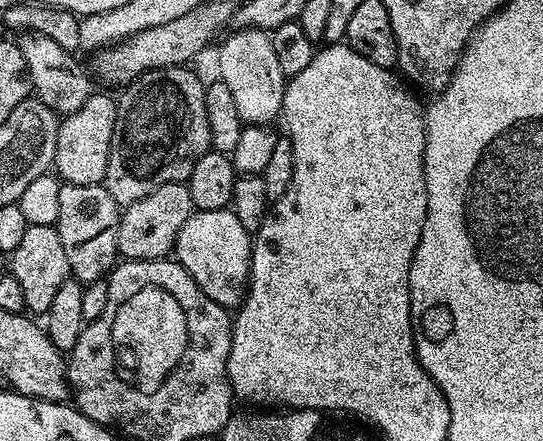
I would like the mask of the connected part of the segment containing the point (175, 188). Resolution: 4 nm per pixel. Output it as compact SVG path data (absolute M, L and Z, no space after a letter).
M170 183L161 185L161 189L153 189L149 197L141 197L141 201L133 201L122 208L117 229L117 245L119 255L129 259L161 259L170 256L175 250L177 233L181 233L181 225L195 210L189 197L186 183Z

